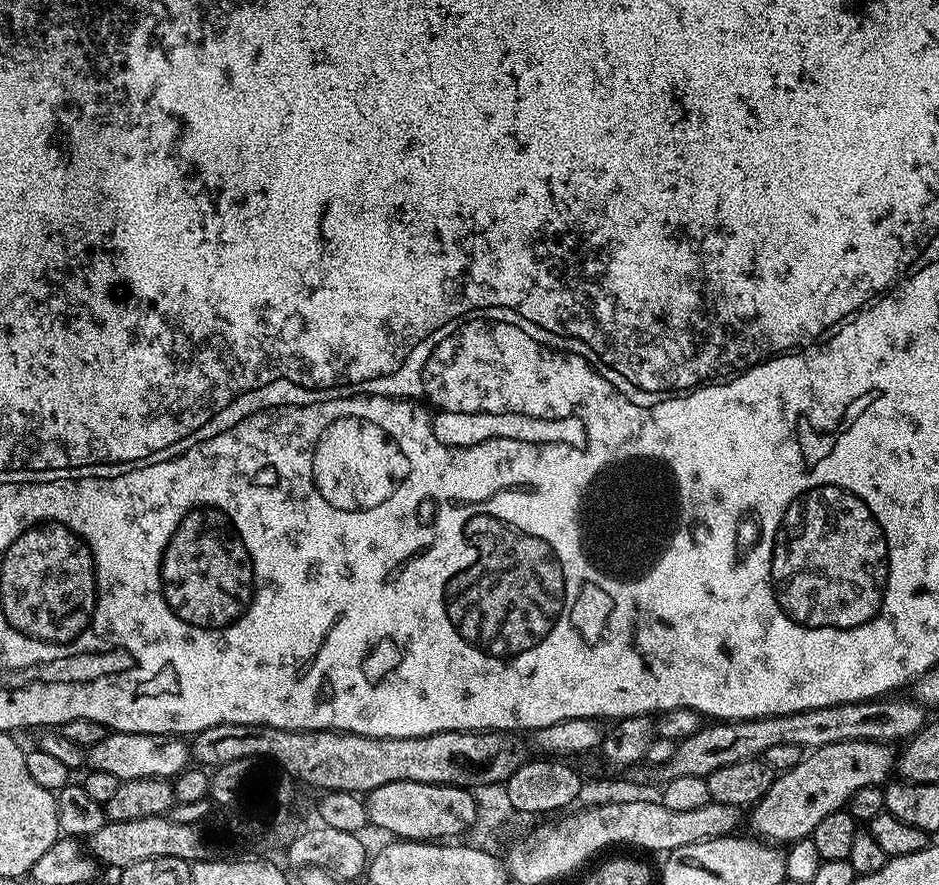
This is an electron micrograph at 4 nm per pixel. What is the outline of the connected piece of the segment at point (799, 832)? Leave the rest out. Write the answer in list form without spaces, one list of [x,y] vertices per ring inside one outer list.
[[[861,740],[838,742],[809,751],[798,766],[773,782],[768,793],[751,809],[752,828],[756,831],[753,833],[780,846],[811,837],[818,822],[822,822],[826,814],[841,811],[856,791],[883,785],[889,779],[887,776],[893,775],[898,756],[892,751],[891,744]]]

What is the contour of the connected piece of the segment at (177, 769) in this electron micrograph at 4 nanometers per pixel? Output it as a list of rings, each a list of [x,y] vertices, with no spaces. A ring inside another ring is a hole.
[[[109,731],[108,736],[102,738],[102,742],[98,742],[86,752],[86,760],[91,771],[114,774],[114,778],[120,781],[134,778],[158,778],[159,780],[175,778],[189,767],[193,756],[193,745],[185,737],[146,734],[138,731]]]

